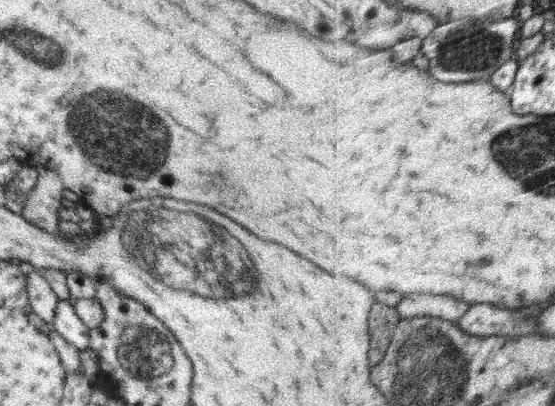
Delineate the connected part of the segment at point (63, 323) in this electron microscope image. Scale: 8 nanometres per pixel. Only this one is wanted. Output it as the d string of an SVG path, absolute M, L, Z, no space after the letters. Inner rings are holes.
M59 300L51 328L79 350L89 348L89 327L76 315L72 300Z

